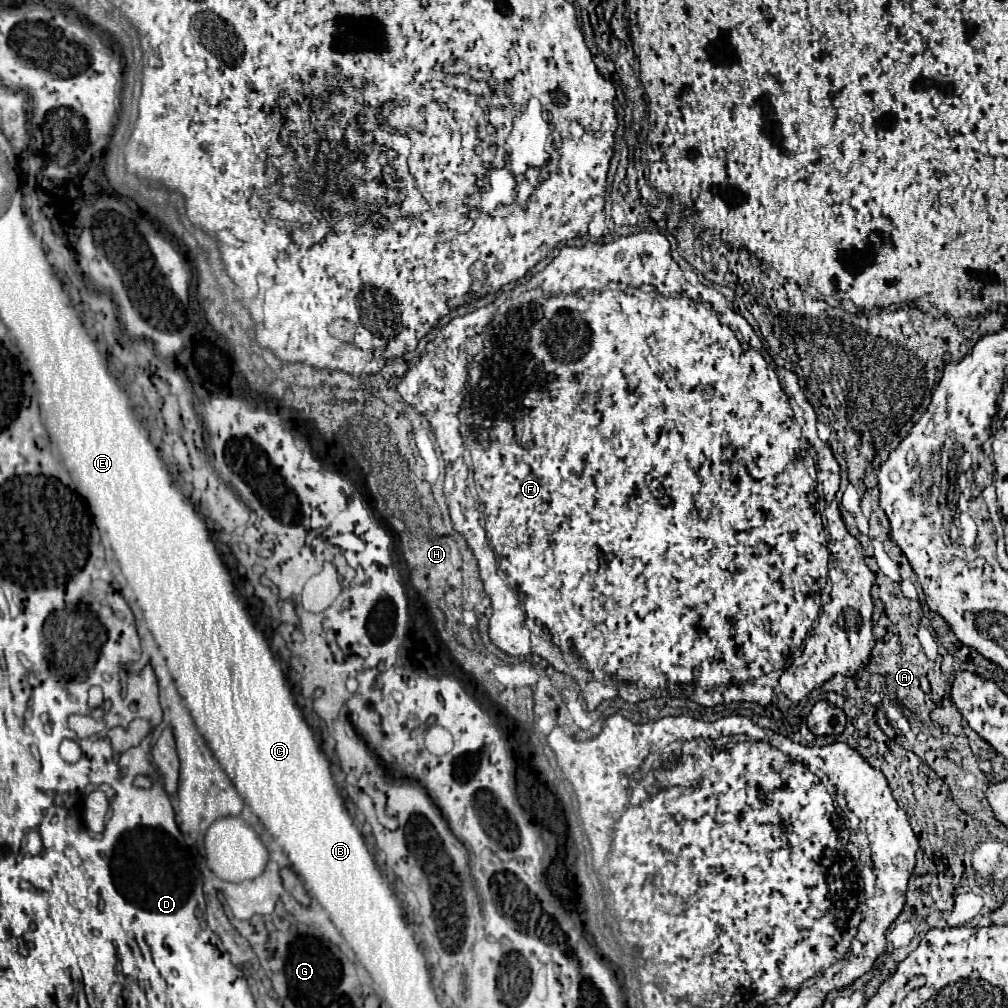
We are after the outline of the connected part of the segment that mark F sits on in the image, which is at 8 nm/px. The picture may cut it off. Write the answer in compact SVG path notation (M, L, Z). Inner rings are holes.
M640 232L640 234L632 234L632 236L624 236L624 238L618 238L618 240L614 240L614 242L608 242L608 244L586 244L586 246L582 246L582 248L576 248L576 246L572 246L572 248L570 248L570 246L562 246L562 248L560 248L560 254L558 254L558 256L556 256L556 258L554 258L554 260L552 260L552 262L550 262L550 264L548 264L548 266L546 266L546 268L544 268L544 270L542 270L542 272L538 272L538 274L534 274L534 276L532 276L532 278L530 278L530 280L528 280L528 282L526 282L526 284L520 284L520 292L514 292L514 290L508 290L508 292L502 292L502 294L500 294L500 296L498 296L498 298L496 298L496 300L494 300L494 302L492 302L492 304L490 304L490 306L484 306L484 308L480 308L480 310L474 310L474 312L470 312L470 314L466 314L466 316L460 316L460 318L452 318L452 320L450 320L450 322L448 322L448 324L446 324L446 326L444 326L444 328L440 328L440 332L438 332L438 334L436 334L436 344L438 344L438 346L436 346L436 350L434 350L434 352L426 352L426 354L424 354L424 356L422 356L422 358L420 358L420 360L418 360L418 362L416 362L416 364L414 364L414 368L410 368L410 370L408 370L408 372L406 372L406 376L404 376L404 378L402 378L402 382L400 382L400 384L398 384L398 392L400 392L400 396L402 396L402 398L404 398L404 402L406 402L406 404L408 404L408 406L412 406L412 408L414 408L414 410L418 410L418 412L420 412L420 414L424 414L424 418L426 418L426 420L428 420L428 422L430 422L430 426L432 426L432 432L434 432L434 436L436 436L436 442L438 442L438 446L440 446L440 450L442 450L442 458L444 458L444 462L446 462L446 478L444 478L444 494L446 494L446 502L448 502L448 508L450 508L450 516L452 516L452 524L454 524L454 530L456 530L456 532L460 532L460 534L462 534L462 536L464 536L464 538L466 538L466 542L468 542L468 546L470 546L470 548L472 548L472 552L474 552L474 556L476 556L476 560L478 560L478 568L480 568L480 576L482 576L482 582L484 582L484 588L486 588L486 594L488 594L488 596L490 596L490 600L492 600L492 610L494 610L494 612L492 612L492 618L490 618L490 640L492 640L492 644L494 644L494 646L496 646L496 648L500 648L500 650L502 650L502 652L506 652L506 654L510 654L510 656L526 656L526 654L538 654L538 656L542 656L542 658L544 658L544 660L548 660L548 662L550 662L550 664L552 664L552 666L554 666L554 668L556 668L556 670L560 670L560 672L566 672L566 674L570 674L570 676L572 676L572 678L574 678L574 680L576 680L576 682L578 682L578 684L580 684L580 688L582 688L582 694L584 694L584 700L586 700L586 704L588 704L588 710L594 710L594 708L596 708L596 706L598 706L598 704L600 704L600 702L602 702L602 700L608 700L608 698L616 698L616 696L618 696L618 698L624 698L624 700L626 700L626 702L640 702L640 700L644 700L644 698L650 698L650 696L686 696L686 698L690 698L690 700L694 700L694 702L696 702L696 704L704 704L704 706L716 706L716 704L722 704L722 702L724 702L724 704L728 704L728 702L744 702L744 700L750 700L750 702L758 702L758 704L762 704L762 706L768 706L768 704L772 704L772 700L778 700L778 704L780 704L780 702L784 702L784 700L788 700L788 702L790 702L790 704L798 704L798 702L800 702L800 700L802 700L802 698L806 698L806 694L810 694L810 690L814 690L814 688L818 688L818 686L822 686L822 684L824 684L824 682L826 682L826 680L830 680L830 678L832 678L832 676L834 676L834 674L844 674L844 676L854 676L854 674L856 674L856 672L858 672L858 668L860 668L860 666L864 666L864 664L866 664L866 662L868 662L868 656L870 656L870 650L872 650L872 646L874 646L874 638L872 638L872 598L870 598L870 588L872 588L872 584L874 584L874 572L872 572L872 570L870 570L870 568L868 568L868 566L866 566L866 562L864 562L864 560L862 560L862 554L860 554L860 542L858 542L858 540L856 540L856 538L852 538L852 536L850 536L850 532L848 532L848 530L847 530L847 529L846 529L846 526L845 526L845 523L844 523L844 521L843 521L843 520L842 520L842 516L841 516L841 512L840 512L840 509L839 509L839 506L838 506L838 502L836 502L836 492L838 492L838 490L839 490L839 487L840 487L840 468L838 468L838 462L836 462L836 458L834 458L834 454L832 454L832 450L830 450L830 448L828 448L828 446L826 446L826 444L824 444L824 442L820 442L820 438L818 438L818 430L816 430L816 438L808 438L808 444L810 444L810 446L808 446L808 444L806 444L806 438L804 438L804 436L802 436L802 432L800 432L800 424L798 424L798 422L796 422L796 418L794 418L794 414L792 414L792 408L790 408L790 404L788 404L788 396L786 396L786 394L784 394L784 392L782 392L782 386L780 386L780 380L778 380L778 376L776 376L776 372L774 372L774 366L772 366L772 364L768 364L768 362L766 362L766 360L772 360L772 358L770 358L770 356L768 356L768 352L766 352L766 350L764 350L764 348L762 348L762 342L760 342L760 338L758 338L758 336L756 336L756 334L754 334L754 330L752 330L752 326L750 326L750 324L748 324L748 322L746 322L746 320L744 320L744 318L742 318L742 316L740 316L740 314L736 314L736 312L734 312L734 310L730 310L730 308L728 308L728 304L726 304L726 298L724 298L724 296L722 296L722 294L720 294L720 292L718 292L718 290L716 290L716 288L712 288L712 286L704 286L704 284L696 284L696 286L694 286L694 284L690 284L690 282L686 282L686 278L684 278L684 274L682 274L682 270L680 270L680 266L678 266L678 264L676 264L676 262L674 262L674 260L672 260L672 254L670 254L670 242L668 242L668 238L666 238L666 236L664 236L664 234L660 234L660 232ZM532 288L540 288L540 290L542 290L542 292L544 292L544 296L550 296L550 298L538 298L538 294L532 294L532 292L524 292L524 290L532 290ZM460 404L462 404L462 412L464 412L464 420L466 420L466 426L468 426L468 432L466 432L466 440L464 440L464 444L466 444L466 446L468 446L468 450L470 450L470 456L472 456L472 470L474 470L474 480L476 480L476 490L478 490L478 496L480 496L480 500L482 500L482 504L484 504L484 510L482 510L482 504L480 504L480 500L478 500L478 498L476 498L476 490L474 490L474 480L472 480L472 474L470 474L470 468L468 468L468 466L466 466L466 462L464 462L464 444L462 444L462 436L460 436L460 418L458 418L458 412L460 412ZM818 500L824 500L824 502L826 502L826 508L824 508L824 516L826 516L826 528L828 528L828 534L830 534L830 538L828 538L828 546L826 546L826 534L825 534L825 532L824 532L824 526L822 526L822 516L821 516L821 515L822 515L822 514L821 514L821 513L820 513L820 512L818 512L818 508L816 508L816 504L818 504ZM828 548L830 548L830 580L832 580L832 592L830 592L830 602L828 602L828 604L824 604L824 606L822 606L822 602L820 602L820 596L822 596L822 588L824 588L824 584L826 584L826 574L828 574ZM816 618L818 618L818 624L816 624L816 626L814 626L814 628L812 628L812 632L810 632L810 636L808 636L808 638L806 638L806 634L808 634L808 630L810 630L810 626L812 626L812 622L814 622L814 620L816 620ZM804 638L806 638L806 644L804 644L804 652L802 652L802 654L800 654L800 656L796 656L796 658L794 658L794 664L790 664L790 668L786 668L786 664L788 664L788 660L790 660L790 656L792 656L792 654L794 654L794 652L796 652L796 650L798 650L798 648L800 648L800 646L802 646L802 642L804 642Z

